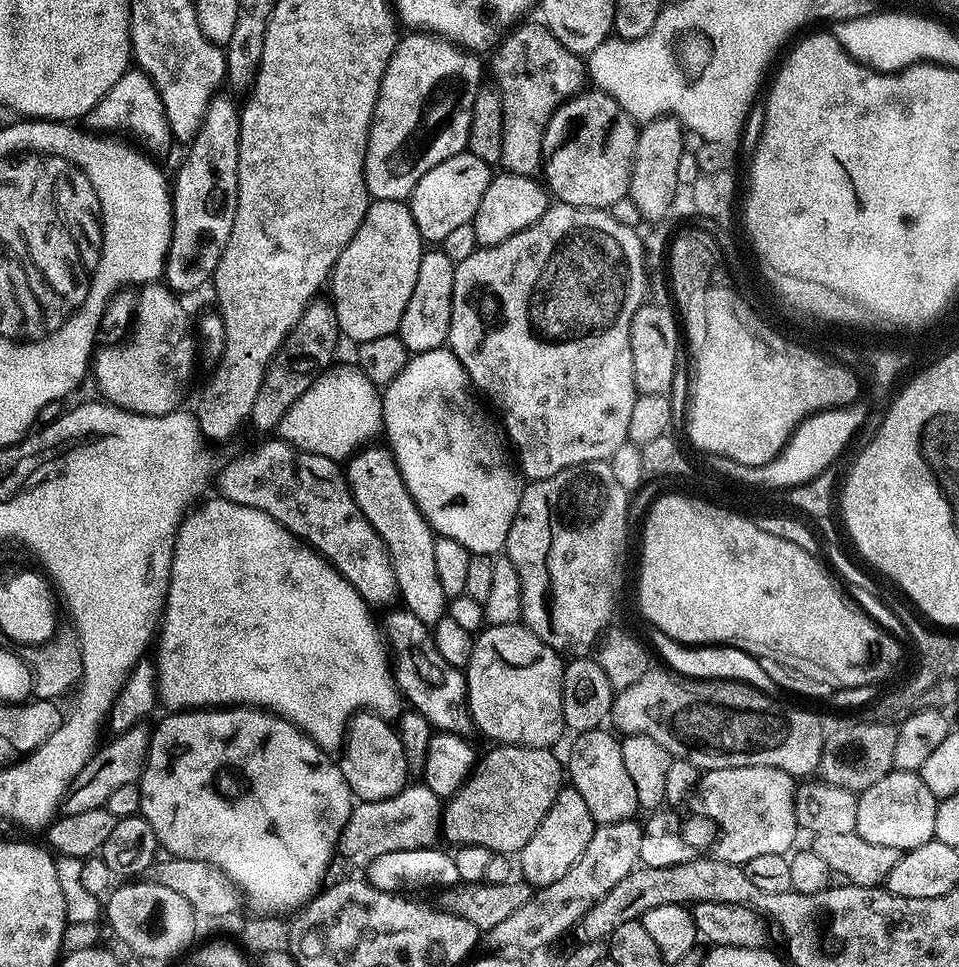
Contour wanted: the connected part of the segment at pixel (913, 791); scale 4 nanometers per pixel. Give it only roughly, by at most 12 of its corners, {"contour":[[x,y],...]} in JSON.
{"contour":[[893,770],[858,796],[855,833],[901,850],[934,839],[938,798]]}

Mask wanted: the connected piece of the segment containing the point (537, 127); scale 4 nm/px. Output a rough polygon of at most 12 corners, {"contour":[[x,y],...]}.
{"contour":[[543,23],[492,56],[500,164],[542,168],[544,131],[586,84],[586,64]]}

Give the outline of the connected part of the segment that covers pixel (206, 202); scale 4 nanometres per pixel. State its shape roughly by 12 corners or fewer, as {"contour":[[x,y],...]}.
{"contour":[[213,97],[170,184],[167,287],[215,275],[238,206],[240,108]]}

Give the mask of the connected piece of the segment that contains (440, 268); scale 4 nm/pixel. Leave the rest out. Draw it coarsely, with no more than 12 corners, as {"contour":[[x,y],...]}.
{"contour":[[418,262],[398,333],[409,353],[447,345],[456,265]]}

